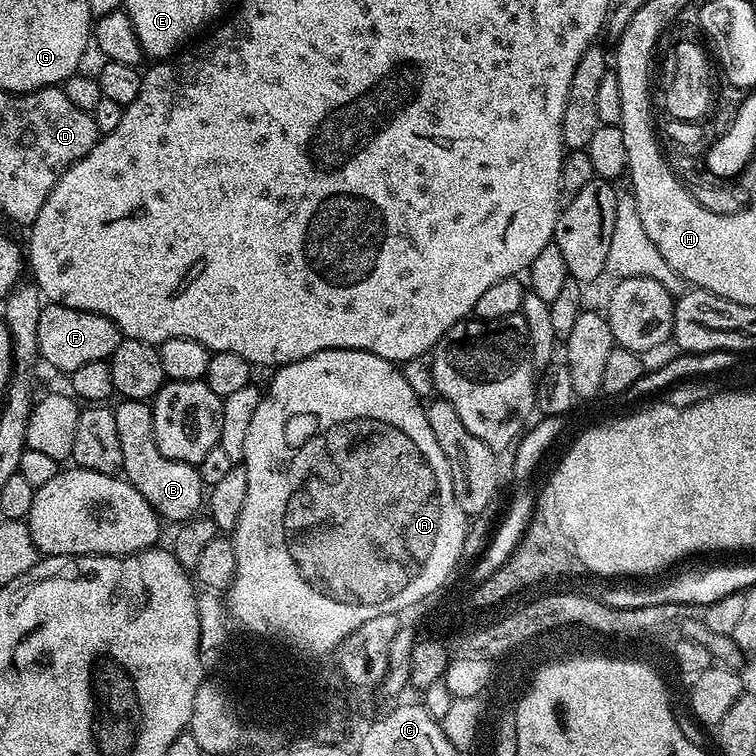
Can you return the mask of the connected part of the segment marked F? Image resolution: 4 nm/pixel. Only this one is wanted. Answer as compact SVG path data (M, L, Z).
M45 303L38 318L38 346L36 351L39 359L44 360L52 368L64 374L78 370L78 366L86 366L86 362L108 360L120 345L122 333L120 327L110 318L102 314L94 314L86 310L74 310L70 306Z

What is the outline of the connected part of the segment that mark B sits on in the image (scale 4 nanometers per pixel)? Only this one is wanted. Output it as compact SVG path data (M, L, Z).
M121 399L120 405L112 408L114 426L118 426L118 443L122 445L122 476L150 502L161 521L191 520L201 511L206 500L206 485L197 465L166 458L154 442L154 418L151 403L143 400Z

